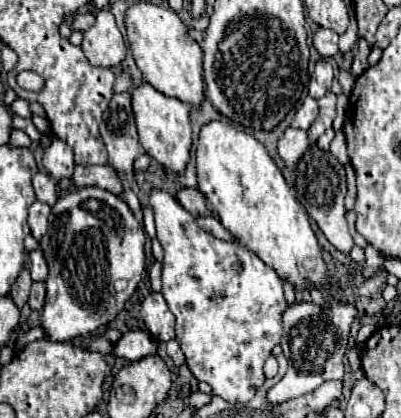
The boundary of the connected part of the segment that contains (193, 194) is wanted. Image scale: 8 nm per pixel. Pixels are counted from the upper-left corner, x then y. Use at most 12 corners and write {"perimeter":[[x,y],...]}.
{"perimeter":[[179,189],[177,199],[189,213],[211,213],[205,195]]}

